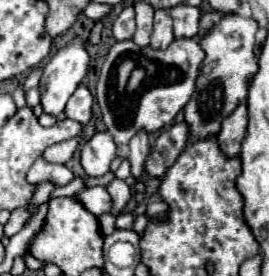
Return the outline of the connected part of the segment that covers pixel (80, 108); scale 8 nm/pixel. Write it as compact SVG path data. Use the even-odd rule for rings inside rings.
M80 85L74 91L74 95L70 97L64 113L66 113L68 119L74 119L82 125L86 125L90 121L90 117L92 117L92 95L84 85Z

